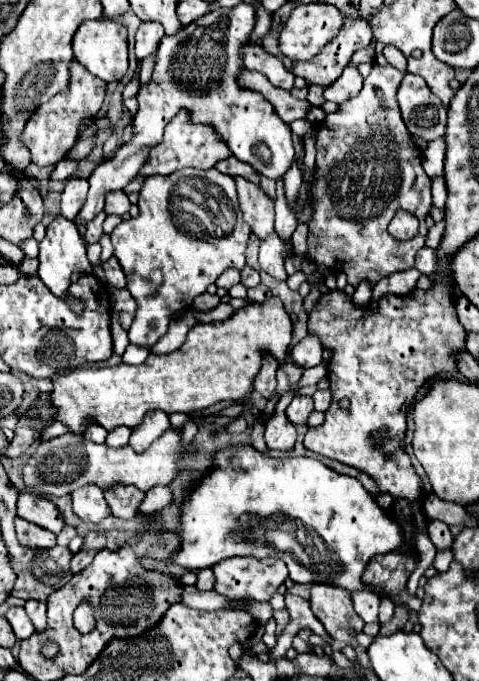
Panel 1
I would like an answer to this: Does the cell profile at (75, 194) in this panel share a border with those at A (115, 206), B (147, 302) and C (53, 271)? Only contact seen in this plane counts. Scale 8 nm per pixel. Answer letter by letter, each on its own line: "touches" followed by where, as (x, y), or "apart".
A: apart
B: apart
C: touches (66, 217)

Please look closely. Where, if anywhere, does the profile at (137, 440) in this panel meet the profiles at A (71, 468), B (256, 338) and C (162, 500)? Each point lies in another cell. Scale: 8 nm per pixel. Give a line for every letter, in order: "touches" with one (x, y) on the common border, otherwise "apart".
A: touches (147, 447)
B: touches (147, 413)
C: apart

